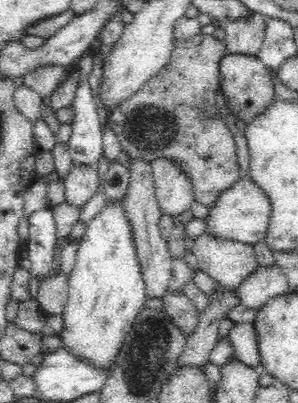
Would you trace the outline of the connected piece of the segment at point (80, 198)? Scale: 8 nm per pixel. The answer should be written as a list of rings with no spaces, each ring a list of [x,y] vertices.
[[[74,164],[70,166],[69,174],[63,174],[65,198],[69,204],[81,208],[89,198],[95,196],[101,186],[97,166]]]

